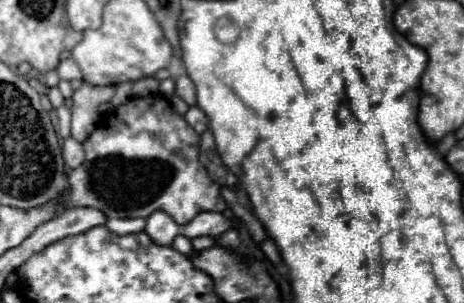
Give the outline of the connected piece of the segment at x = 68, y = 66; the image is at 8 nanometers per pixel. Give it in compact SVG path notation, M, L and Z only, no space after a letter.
M71 57L59 61L59 65L57 65L57 73L59 73L61 79L67 79L67 81L81 79L81 69L79 69L79 65L77 65Z

